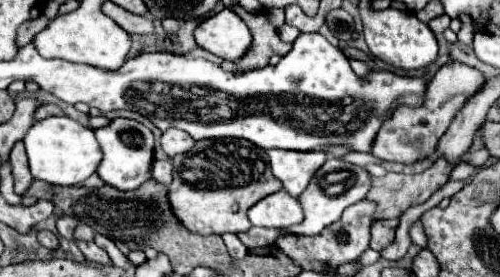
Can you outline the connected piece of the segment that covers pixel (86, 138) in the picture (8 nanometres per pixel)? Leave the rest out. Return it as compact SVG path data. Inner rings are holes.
M56 116L34 122L24 136L24 144L32 176L54 186L76 186L84 182L88 176L96 172L102 160L102 150L96 142L94 130L82 126L80 122L68 116Z

